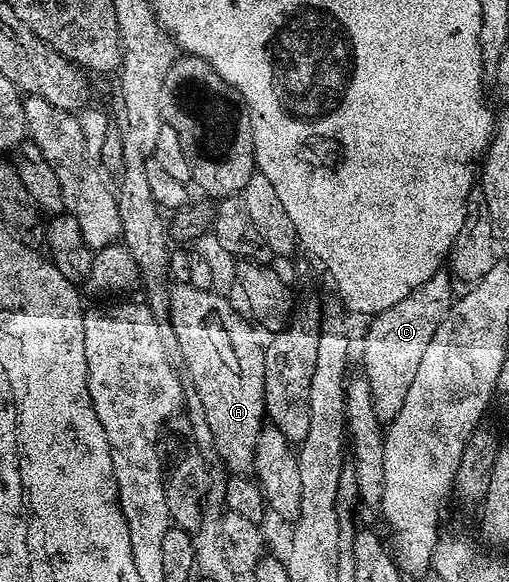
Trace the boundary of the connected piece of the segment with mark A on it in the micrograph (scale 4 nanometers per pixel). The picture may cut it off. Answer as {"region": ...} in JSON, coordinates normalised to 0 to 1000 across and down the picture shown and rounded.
{"region":[[[346,488],[330,509],[330,553],[346,581],[344,600],[354,601],[354,615],[369,634],[367,655],[397,691],[426,784],[456,814],[487,814],[499,797],[507,749],[523,730],[513,576],[477,538],[472,541],[446,519],[442,507],[418,497]]]}

